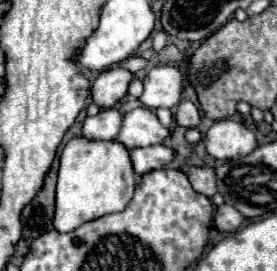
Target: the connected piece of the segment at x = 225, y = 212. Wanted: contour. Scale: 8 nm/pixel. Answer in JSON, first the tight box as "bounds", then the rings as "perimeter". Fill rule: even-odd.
{"bounds":[215,204,243,232],"perimeter":[[[221,204],[217,206],[217,212],[215,212],[215,226],[217,230],[221,232],[233,232],[237,230],[241,224],[243,224],[243,216],[229,204]]]}

